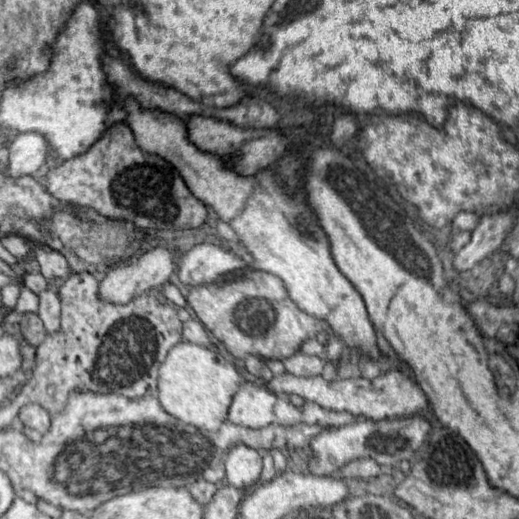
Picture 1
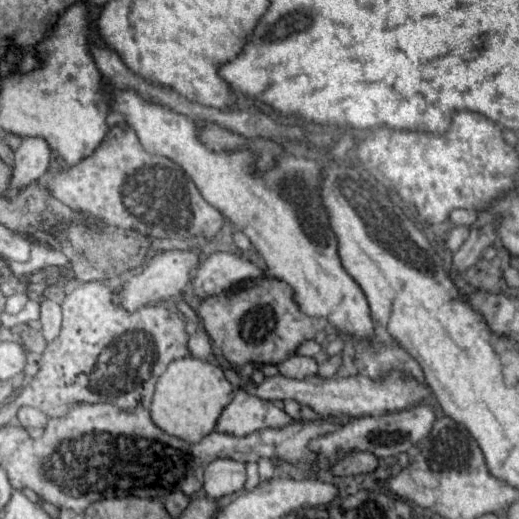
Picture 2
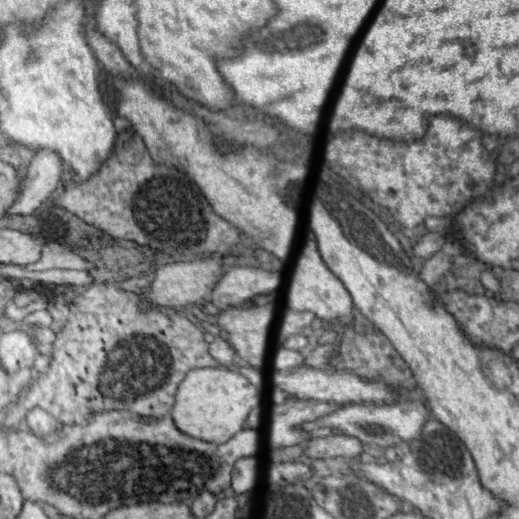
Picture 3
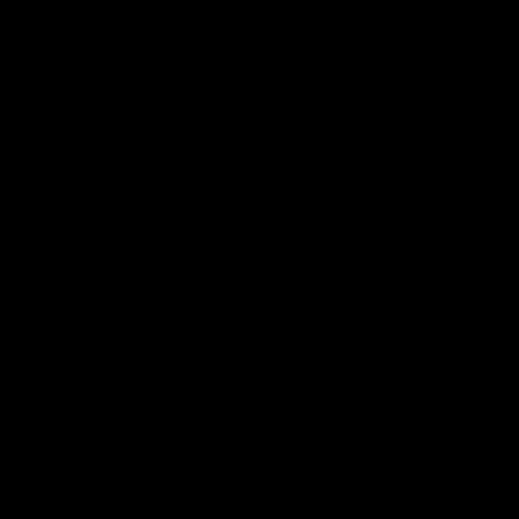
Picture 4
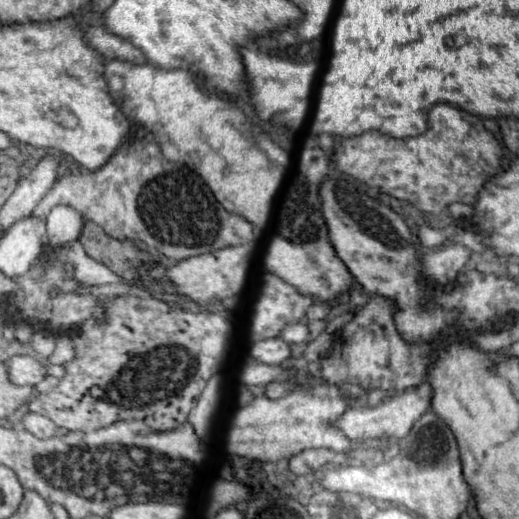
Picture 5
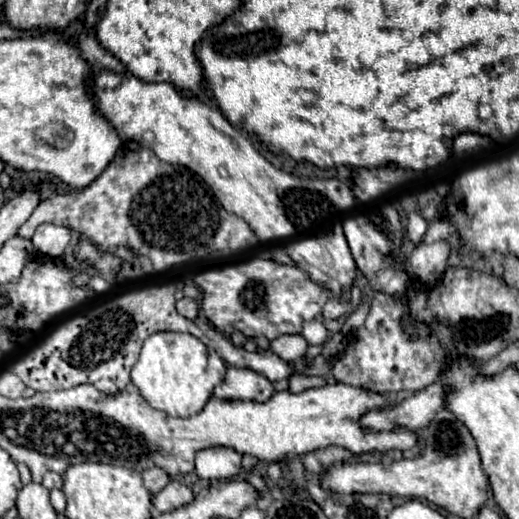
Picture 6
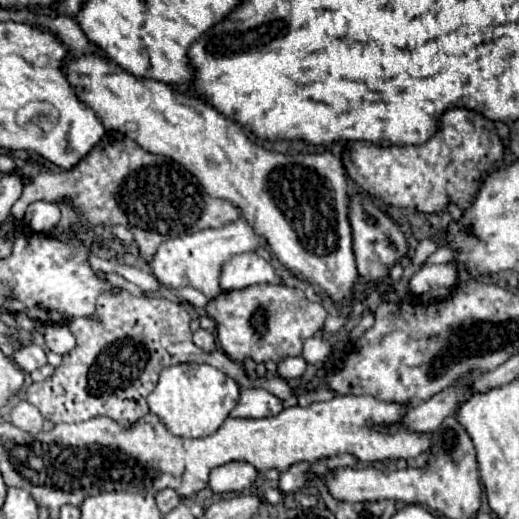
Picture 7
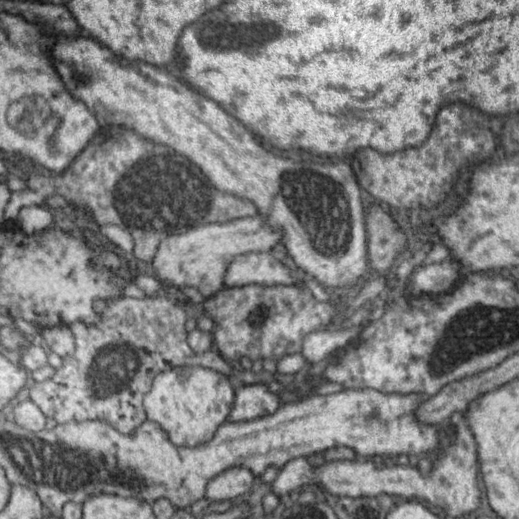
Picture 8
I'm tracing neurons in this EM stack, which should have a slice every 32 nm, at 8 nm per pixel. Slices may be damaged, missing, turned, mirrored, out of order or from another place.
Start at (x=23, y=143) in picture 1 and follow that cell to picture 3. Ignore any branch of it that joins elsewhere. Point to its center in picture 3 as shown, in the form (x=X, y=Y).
(x=45, y=172)

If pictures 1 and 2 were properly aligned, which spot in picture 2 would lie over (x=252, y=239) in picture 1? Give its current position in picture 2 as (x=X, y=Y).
(x=263, y=245)

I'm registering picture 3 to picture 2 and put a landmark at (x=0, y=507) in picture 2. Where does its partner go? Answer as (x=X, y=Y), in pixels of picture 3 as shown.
(x=13, y=517)

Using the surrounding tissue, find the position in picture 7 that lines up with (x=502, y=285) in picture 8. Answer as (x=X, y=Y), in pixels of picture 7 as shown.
(x=495, y=294)

